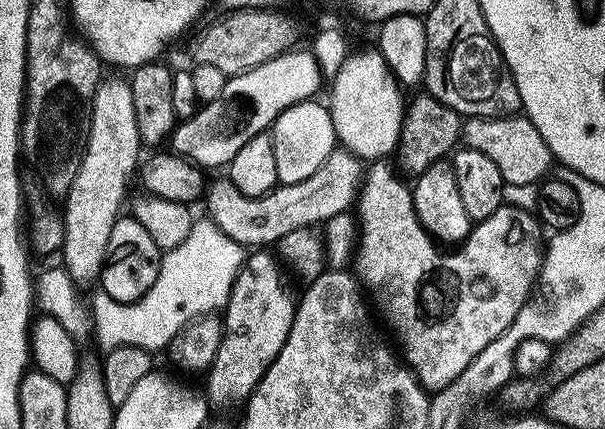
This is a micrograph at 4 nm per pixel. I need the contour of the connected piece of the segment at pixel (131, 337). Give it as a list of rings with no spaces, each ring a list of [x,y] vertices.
[[[212,220],[195,222],[188,239],[180,247],[169,250],[164,256],[160,275],[148,295],[132,305],[120,304],[107,293],[98,291],[92,301],[92,319],[97,343],[109,353],[122,347],[140,348],[149,353],[167,350],[172,342],[195,321],[225,310],[234,289],[235,280],[245,265],[248,253],[243,245],[230,239]]]

